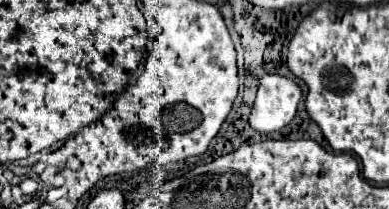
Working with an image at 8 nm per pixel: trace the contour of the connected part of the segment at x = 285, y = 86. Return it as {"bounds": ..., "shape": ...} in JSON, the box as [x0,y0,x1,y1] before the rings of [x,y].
{"bounds":[249,75,301,131],"shape":[[[265,75],[259,83],[257,99],[249,115],[257,131],[277,131],[291,123],[301,101],[301,87],[283,75]]]}

